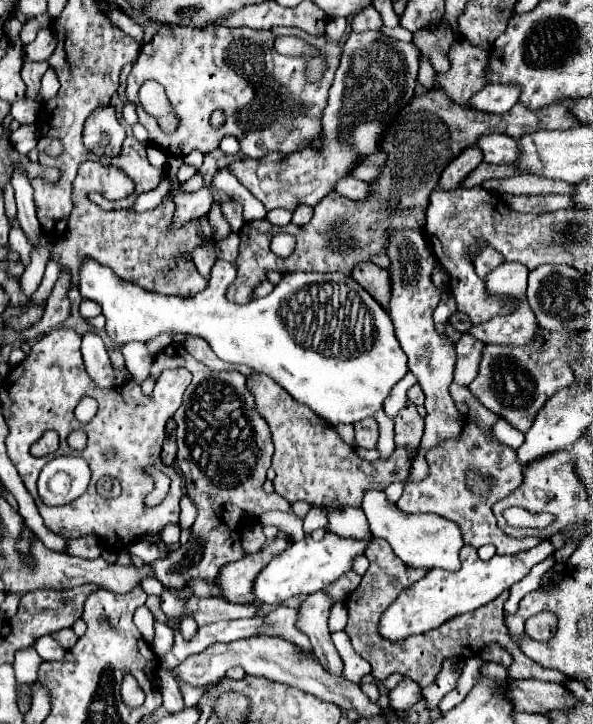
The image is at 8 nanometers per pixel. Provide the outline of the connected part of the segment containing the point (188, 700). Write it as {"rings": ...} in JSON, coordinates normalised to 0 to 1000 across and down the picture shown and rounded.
{"rings":[[[290,925],[290,934],[293,934],[293,936],[297,936],[297,941],[302,946],[305,959],[310,965],[310,972],[312,972],[312,975],[317,975],[317,977],[329,975],[346,954],[349,954],[366,946],[366,943],[356,943],[344,949],[324,948],[317,943],[310,943],[302,936],[298,936],[297,928],[293,928],[293,925]]]}

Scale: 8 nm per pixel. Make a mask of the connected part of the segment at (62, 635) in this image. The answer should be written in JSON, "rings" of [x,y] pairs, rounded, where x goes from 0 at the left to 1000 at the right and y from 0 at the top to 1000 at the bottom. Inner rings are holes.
{"rings":[[[111,867],[111,870],[105,870],[105,873],[91,873],[88,878],[91,878],[91,881],[105,890],[105,895],[111,895],[111,898],[121,895],[121,892],[128,890],[128,884],[132,884],[132,878],[128,878],[118,867]],[[125,878],[128,878],[128,881],[125,881]]]}

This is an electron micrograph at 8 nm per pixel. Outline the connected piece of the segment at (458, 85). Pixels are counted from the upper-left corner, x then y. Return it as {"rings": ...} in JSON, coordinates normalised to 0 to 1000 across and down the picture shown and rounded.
{"rings":[[[776,44],[766,52],[766,61],[759,61],[755,80],[762,86],[762,94],[752,102],[735,105],[739,124],[752,127],[752,133],[786,146],[789,138],[820,119],[820,88],[823,88],[823,72],[813,66],[799,66]]]}

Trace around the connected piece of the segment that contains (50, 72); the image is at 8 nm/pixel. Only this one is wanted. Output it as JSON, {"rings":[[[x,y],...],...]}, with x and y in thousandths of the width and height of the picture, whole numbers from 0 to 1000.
{"rings":[[[84,91],[81,97],[78,97],[78,102],[74,102],[74,108],[71,108],[71,122],[67,122],[67,141],[74,141],[74,138],[81,138],[81,135],[88,135],[91,133],[91,127],[98,127],[98,119],[101,119],[101,113],[98,113],[98,108],[94,108],[94,99],[91,99],[91,94]]]}

